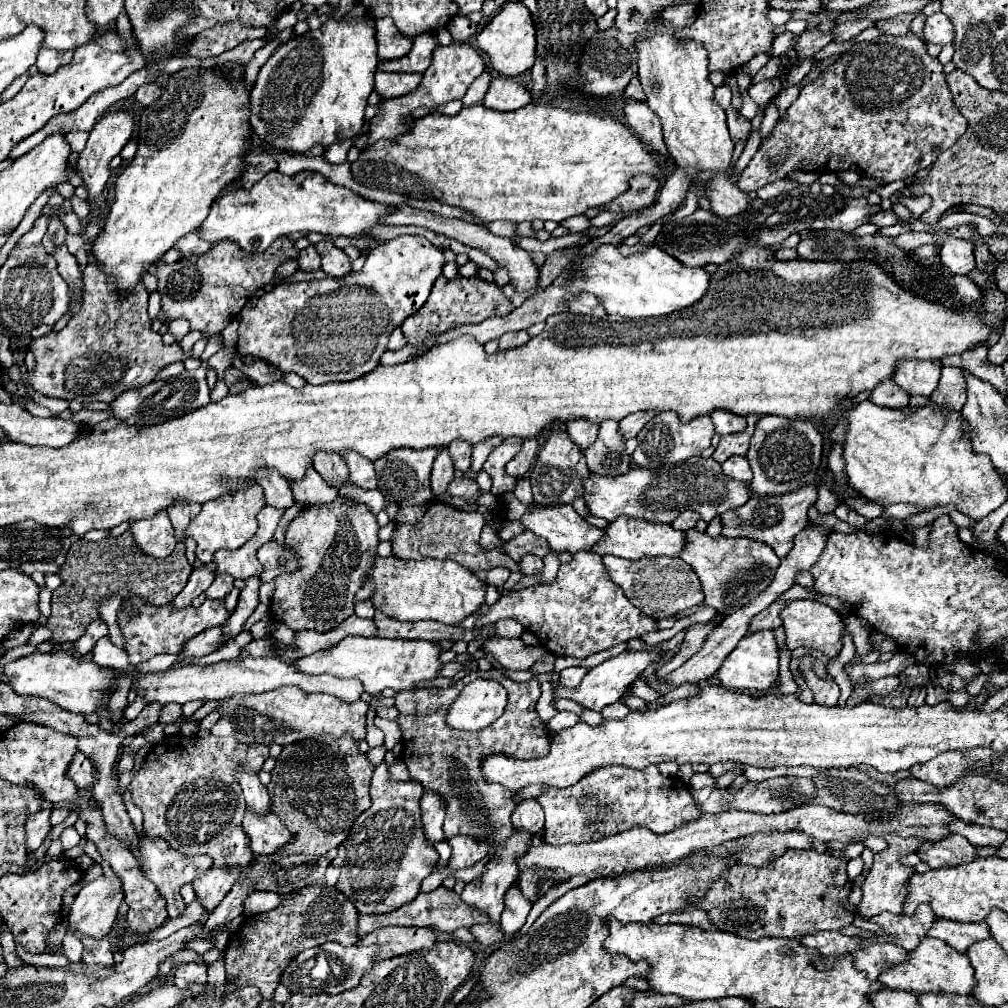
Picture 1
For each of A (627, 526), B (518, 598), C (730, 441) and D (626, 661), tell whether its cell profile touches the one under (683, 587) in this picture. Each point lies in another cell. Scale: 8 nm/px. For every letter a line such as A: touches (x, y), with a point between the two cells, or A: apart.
A: touches (639, 558)
B: touches (624, 593)
C: apart
D: apart

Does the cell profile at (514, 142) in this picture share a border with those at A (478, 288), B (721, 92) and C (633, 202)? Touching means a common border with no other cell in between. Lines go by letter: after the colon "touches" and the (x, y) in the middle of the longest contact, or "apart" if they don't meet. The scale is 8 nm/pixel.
A: apart
B: apart
C: touches (629, 185)

